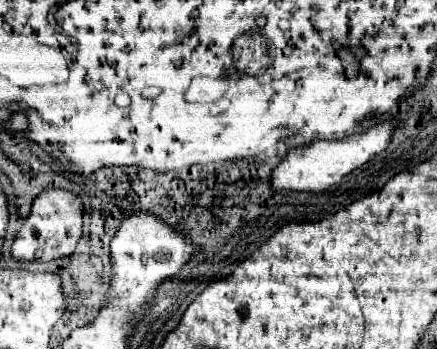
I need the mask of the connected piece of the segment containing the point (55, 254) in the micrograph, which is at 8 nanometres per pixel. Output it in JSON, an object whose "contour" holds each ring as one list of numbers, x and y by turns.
{"contour":[[45,189,33,203,29,217,21,225,11,245,11,257,17,261,55,261,73,255,83,231,83,205,65,189]]}

